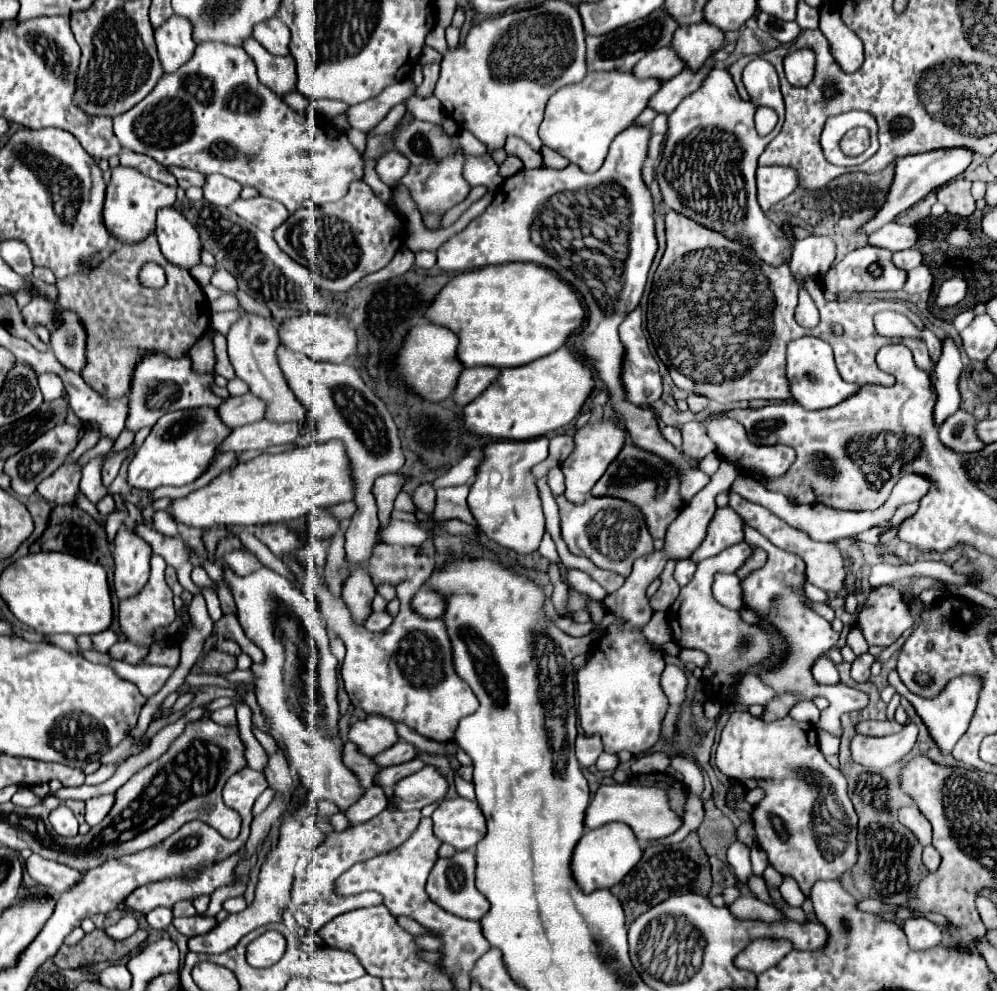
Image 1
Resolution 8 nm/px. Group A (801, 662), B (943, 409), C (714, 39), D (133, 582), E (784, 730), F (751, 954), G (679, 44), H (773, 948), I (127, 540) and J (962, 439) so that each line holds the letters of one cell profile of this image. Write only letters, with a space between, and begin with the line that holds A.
A
B
C G
D I
E
F H
J

